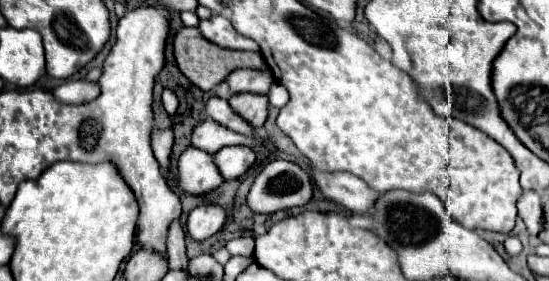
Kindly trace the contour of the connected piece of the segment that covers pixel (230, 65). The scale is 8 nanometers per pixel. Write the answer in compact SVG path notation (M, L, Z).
M182 27L174 35L174 59L176 59L176 65L182 71L182 75L186 75L188 81L202 91L210 91L236 69L266 71L266 61L262 59L260 53L238 53L238 51L230 51L230 49L218 49L216 45L210 45L210 41L206 41L198 33L198 29L190 29L190 27Z

